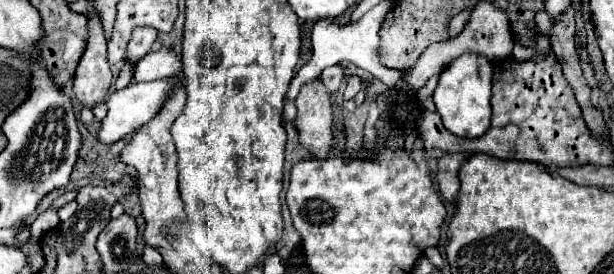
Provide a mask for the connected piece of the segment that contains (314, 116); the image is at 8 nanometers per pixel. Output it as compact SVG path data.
M313 79L301 85L295 105L297 105L295 127L299 131L299 143L313 157L325 159L333 143L333 131L331 131L333 115L331 115L329 91L321 83L321 79Z

